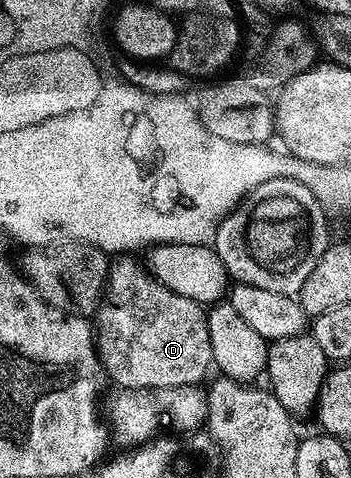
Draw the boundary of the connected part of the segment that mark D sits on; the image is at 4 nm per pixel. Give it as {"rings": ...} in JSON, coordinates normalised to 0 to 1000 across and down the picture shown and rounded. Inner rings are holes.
{"rings":[[[342,536],[308,559],[296,617],[268,659],[268,713],[293,780],[356,816],[556,805],[607,764],[584,642],[484,611],[399,548],[387,536]]]}

